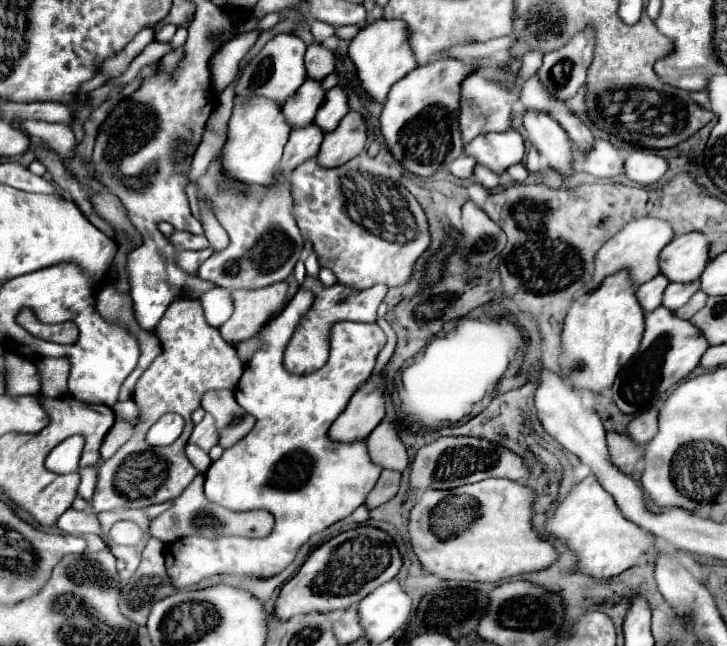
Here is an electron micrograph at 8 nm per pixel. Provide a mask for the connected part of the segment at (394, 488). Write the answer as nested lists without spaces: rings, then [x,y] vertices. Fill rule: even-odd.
[[[384,470],[378,484],[374,486],[374,490],[368,494],[366,498],[366,506],[368,508],[376,508],[376,506],[382,506],[384,502],[392,500],[398,492],[398,486],[400,486],[400,472],[396,470]]]

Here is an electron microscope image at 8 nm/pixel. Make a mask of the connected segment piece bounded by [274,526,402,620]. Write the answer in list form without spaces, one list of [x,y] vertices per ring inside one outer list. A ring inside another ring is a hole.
[[[358,526],[354,530],[342,532],[332,540],[316,548],[300,572],[282,586],[280,598],[276,602],[274,616],[278,620],[288,620],[296,614],[308,614],[310,610],[342,610],[358,604],[380,584],[392,580],[402,568],[402,554],[396,542],[384,530],[372,526]]]

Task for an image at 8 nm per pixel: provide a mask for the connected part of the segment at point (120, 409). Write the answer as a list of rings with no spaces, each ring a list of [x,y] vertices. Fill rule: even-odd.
[[[132,399],[124,402],[117,402],[114,405],[114,412],[119,413],[126,418],[134,418],[139,415],[139,409]]]

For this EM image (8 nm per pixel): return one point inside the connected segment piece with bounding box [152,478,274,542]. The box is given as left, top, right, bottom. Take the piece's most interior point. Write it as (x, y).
(193, 514)

